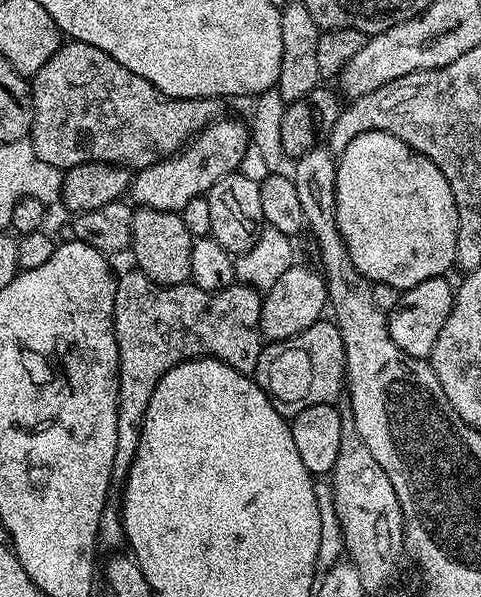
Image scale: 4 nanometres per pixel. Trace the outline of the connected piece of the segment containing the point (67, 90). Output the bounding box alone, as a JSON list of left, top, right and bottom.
[31,39,223,170]

